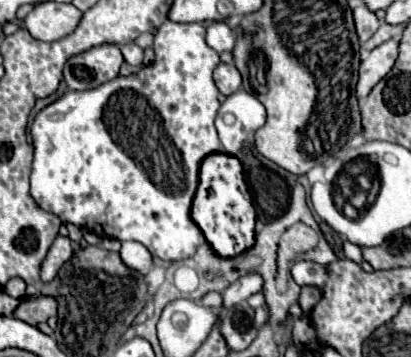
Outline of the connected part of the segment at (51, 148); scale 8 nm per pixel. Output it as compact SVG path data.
M165 22L157 30L153 50L155 50L153 64L145 66L141 72L131 74L127 78L121 78L121 76L113 78L93 90L83 90L83 92L69 90L63 98L59 98L57 102L53 102L51 106L47 106L45 110L41 110L35 116L35 122L31 126L33 146L35 146L35 158L33 158L33 170L31 170L31 196L43 210L57 214L63 222L71 222L79 228L87 228L91 232L97 232L99 236L103 234L103 236L117 238L117 240L135 240L135 242L143 244L151 252L151 256L157 256L165 262L175 262L175 260L193 256L197 244L203 238L203 232L191 220L191 202L193 202L197 186L199 186L199 168L201 168L203 160L213 152L223 152L223 146L219 144L219 138L217 138L217 130L213 126L215 116L219 112L219 100L217 100L219 90L217 90L211 74L213 74L215 66L219 64L219 54L207 46L203 24L177 24L177 22Z

